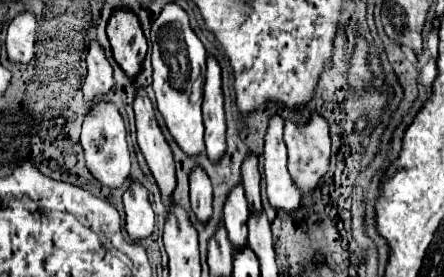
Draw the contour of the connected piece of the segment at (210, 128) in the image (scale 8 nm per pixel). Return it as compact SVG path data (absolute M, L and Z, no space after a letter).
M206 54L206 82L204 82L204 144L210 160L218 160L226 150L226 114L222 94L222 70L212 54Z

